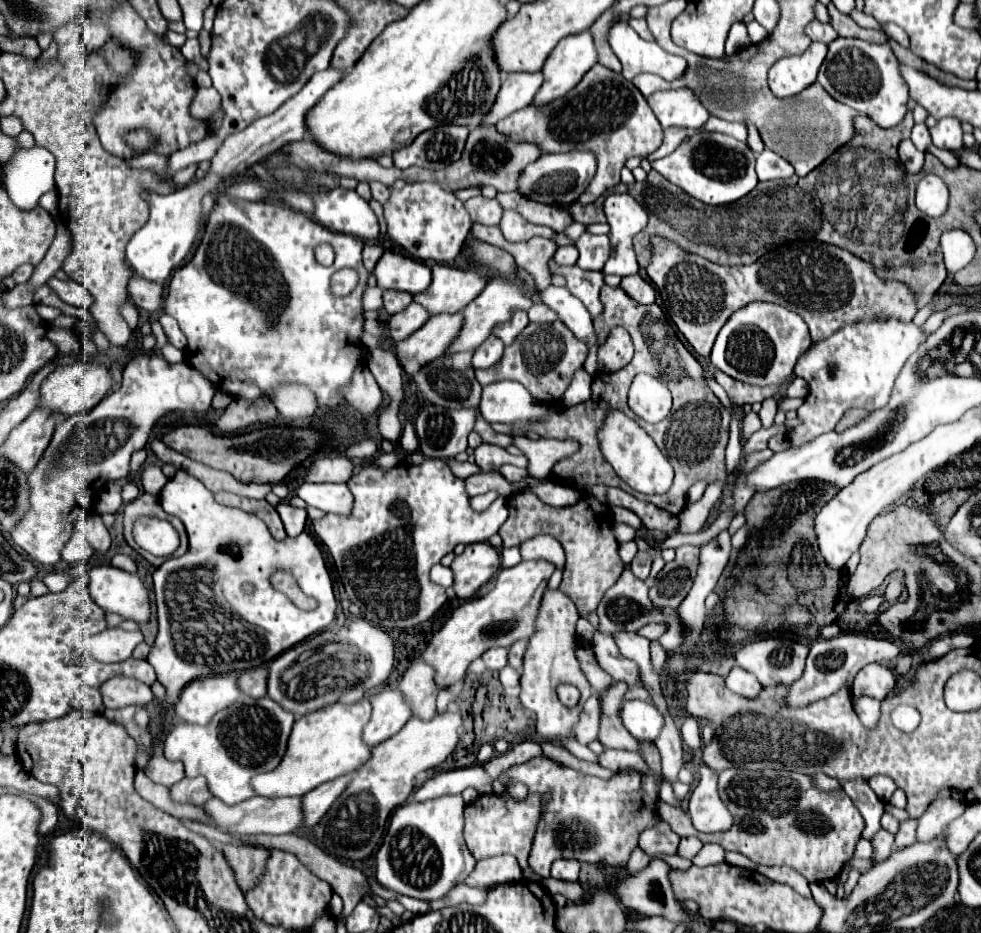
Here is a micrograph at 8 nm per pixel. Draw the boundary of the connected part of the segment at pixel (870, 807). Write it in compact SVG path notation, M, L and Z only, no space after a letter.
M853 780L853 782L841 782L845 794L853 800L855 808L861 812L865 818L865 828L863 828L863 838L873 838L877 830L881 830L879 818L883 816L883 802L875 796L867 780Z

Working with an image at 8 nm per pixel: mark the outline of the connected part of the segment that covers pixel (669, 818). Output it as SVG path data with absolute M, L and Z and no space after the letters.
M659 802L659 814L671 826L671 830L675 834L679 834L679 836L695 836L697 834L693 828L683 826L683 812L679 808L673 808L673 806L665 804L665 802Z

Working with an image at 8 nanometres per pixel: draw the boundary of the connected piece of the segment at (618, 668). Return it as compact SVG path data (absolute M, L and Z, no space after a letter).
M595 630L593 638L591 638L591 648L593 648L597 664L605 672L609 672L613 680L625 680L631 688L639 686L637 664L619 652L619 648L611 636L605 636L603 632Z

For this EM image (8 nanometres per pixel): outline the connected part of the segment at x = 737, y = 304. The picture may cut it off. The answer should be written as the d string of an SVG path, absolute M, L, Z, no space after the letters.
M817 240L785 244L779 250L769 252L767 256L763 256L751 266L719 266L695 254L687 254L675 244L657 244L653 246L653 260L647 266L647 276L655 284L663 300L665 312L671 316L679 332L689 340L689 344L701 356L709 356L713 342L717 338L717 332L723 328L729 316L751 302L775 302L791 312L797 312L809 326L813 342L821 342L833 336L833 332L853 322L871 322L871 320L883 320L883 318L897 318L901 322L911 322L917 312L915 294L905 284L895 282L895 280L883 282L877 278L869 262L853 256L847 250L841 250L837 246L817 242Z

